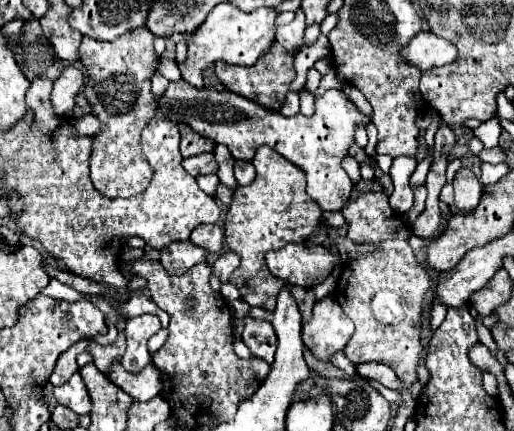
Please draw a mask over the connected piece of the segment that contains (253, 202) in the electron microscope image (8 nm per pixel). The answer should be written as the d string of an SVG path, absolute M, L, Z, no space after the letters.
M261 146L253 158L253 166L257 170L257 178L253 180L253 184L239 186L235 190L223 226L229 250L241 258L229 282L237 286L241 298L249 306L261 306L267 312L273 312L273 306L277 304L277 294L281 292L285 282L269 274L269 268L265 266L265 254L269 250L279 250L291 242L307 242L309 234L313 234L313 230L321 226L321 212L319 206L313 204L311 196L305 192L305 172L293 166L279 152L271 150L269 146Z

